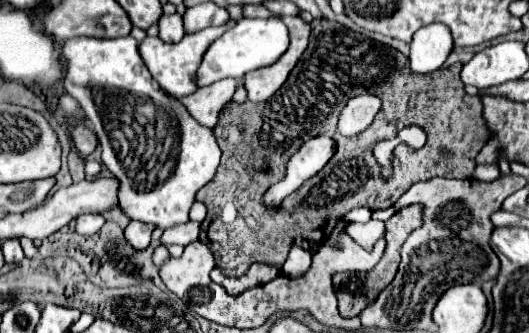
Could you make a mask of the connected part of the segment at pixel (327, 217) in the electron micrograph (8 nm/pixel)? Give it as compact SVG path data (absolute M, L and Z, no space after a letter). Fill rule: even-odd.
M314 19L310 25L312 25L312 33L310 33L308 49L304 51L296 67L290 71L290 77L286 79L286 83L264 103L230 101L220 111L218 125L214 127L214 137L222 149L222 163L214 179L198 191L196 199L202 201L208 209L206 221L202 223L202 239L208 239L208 247L216 259L216 267L226 277L246 275L250 265L256 261L274 265L280 269L282 263L286 261L290 245L296 239L324 243L324 239L334 231L338 219L342 219L350 209L354 207L388 209L416 181L426 181L432 177L470 179L476 167L476 153L480 153L482 145L490 137L490 131L482 119L482 99L470 97L464 91L464 85L460 81L462 63L454 63L452 67L420 75L420 73L410 71L408 57L404 57L400 51L388 45L376 43L356 31L350 31L336 21ZM356 73L360 73L362 85L358 85ZM358 87L364 87L366 91L380 97L382 109L376 115L374 123L364 133L356 135L354 139L348 139L344 135L338 135L336 123L338 123L342 105L350 97L356 95ZM408 125L422 127L428 141L422 149L408 149L408 145L398 145L394 149L394 177L390 181L384 181L380 175L380 165L376 163L372 155L372 147L378 141L394 139L398 131ZM314 135L328 135L336 141L336 153L330 159L330 163L316 177L308 179L298 191L286 197L280 203L280 207L264 205L262 201L264 191L284 177L286 163L296 153L296 147L300 147L308 137L314 137Z

